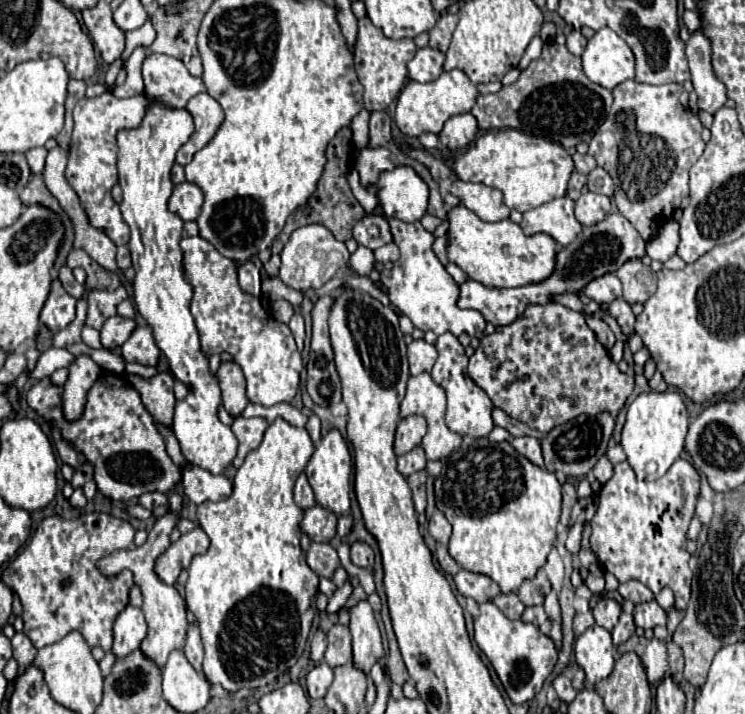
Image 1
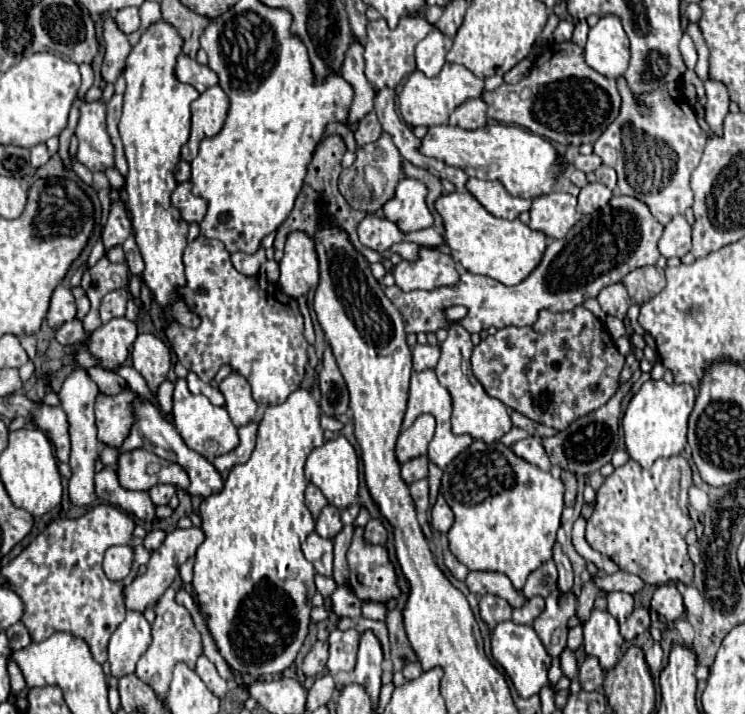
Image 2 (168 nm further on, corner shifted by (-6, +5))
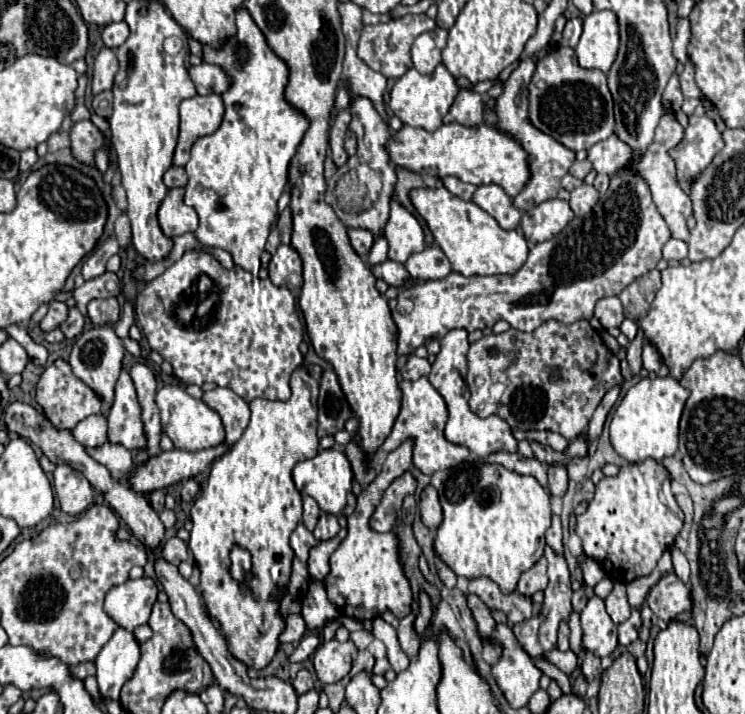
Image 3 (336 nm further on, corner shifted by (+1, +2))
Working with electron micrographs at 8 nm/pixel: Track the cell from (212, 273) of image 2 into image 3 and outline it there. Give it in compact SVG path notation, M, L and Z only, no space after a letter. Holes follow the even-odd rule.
M202 248L188 250L138 294L136 320L142 326L150 348L172 364L174 374L182 382L198 386L204 382L216 382L218 386L232 388L246 402L256 398L288 400L288 380L304 358L298 350L303 341L304 327L298 320L292 292L288 292L288 288L278 289L270 280L260 279L236 266L226 270Z

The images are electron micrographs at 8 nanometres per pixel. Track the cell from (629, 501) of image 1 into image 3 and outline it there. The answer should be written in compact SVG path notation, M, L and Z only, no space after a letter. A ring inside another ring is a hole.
M654 458L622 466L616 476L604 476L596 484L588 510L576 518L576 534L582 538L584 552L594 558L614 582L628 584L630 578L650 576L664 550L674 544L674 538L682 530L682 518L662 500L662 480L666 476L668 470Z

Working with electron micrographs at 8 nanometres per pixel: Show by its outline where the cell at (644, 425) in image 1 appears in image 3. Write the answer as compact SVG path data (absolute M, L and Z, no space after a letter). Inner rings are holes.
M670 376L654 380L642 378L626 392L612 416L610 440L614 450L628 462L642 462L650 456L654 460L662 460L675 454L678 450L678 422L686 400L688 390Z

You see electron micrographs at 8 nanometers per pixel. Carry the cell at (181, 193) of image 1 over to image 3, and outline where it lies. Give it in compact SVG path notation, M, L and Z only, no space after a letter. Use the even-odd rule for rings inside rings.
M184 188L168 190L166 198L158 210L158 222L166 236L176 238L184 232L194 232L198 228L198 214L192 206L184 204Z

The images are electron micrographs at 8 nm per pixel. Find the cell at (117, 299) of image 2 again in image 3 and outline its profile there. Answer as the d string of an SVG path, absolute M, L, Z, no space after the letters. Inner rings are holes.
M104 298L104 300L92 300L88 304L88 318L96 326L114 326L120 320L120 302L118 298Z

